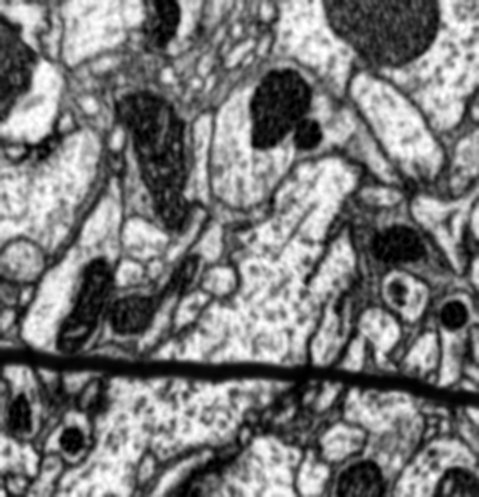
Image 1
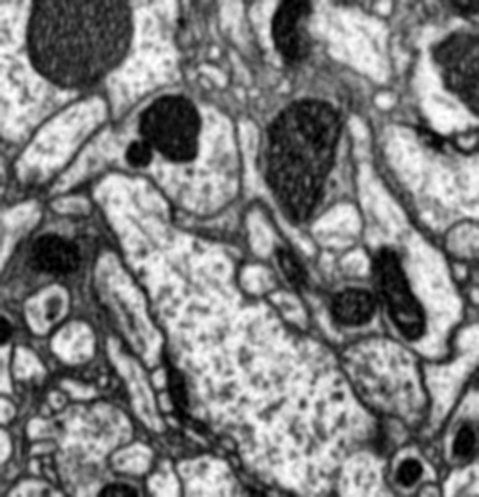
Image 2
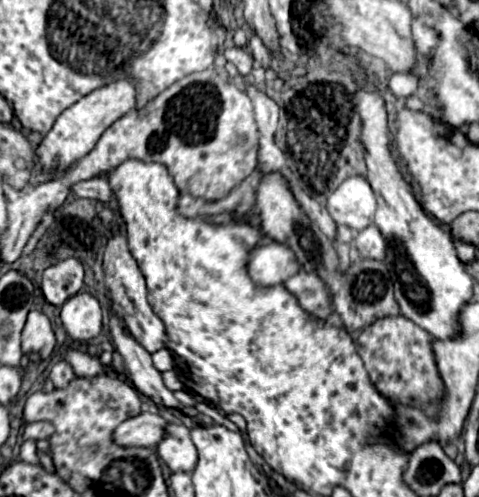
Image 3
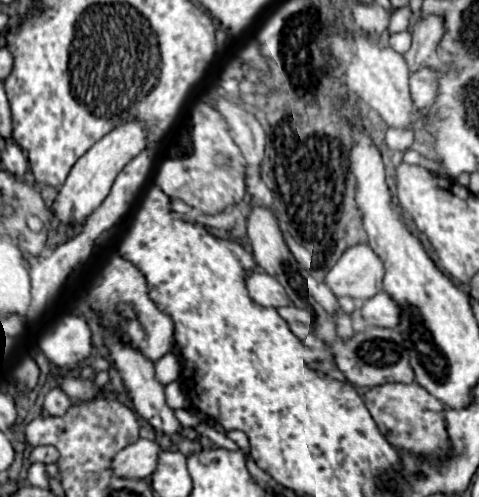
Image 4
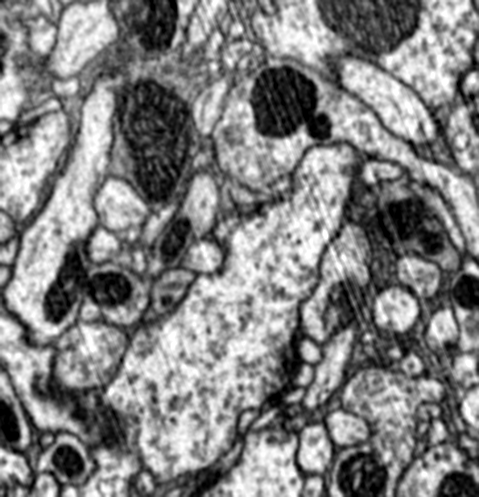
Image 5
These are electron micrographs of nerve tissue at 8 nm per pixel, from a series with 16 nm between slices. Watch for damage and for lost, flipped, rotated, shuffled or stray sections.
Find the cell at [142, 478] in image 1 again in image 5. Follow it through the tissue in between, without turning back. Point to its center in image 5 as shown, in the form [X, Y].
[146, 481]

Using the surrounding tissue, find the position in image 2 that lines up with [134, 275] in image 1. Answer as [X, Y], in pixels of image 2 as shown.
[348, 266]

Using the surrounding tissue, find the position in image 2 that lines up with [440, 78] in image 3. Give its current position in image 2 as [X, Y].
[422, 93]

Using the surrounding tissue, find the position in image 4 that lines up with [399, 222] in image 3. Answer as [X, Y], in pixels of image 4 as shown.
[411, 285]

